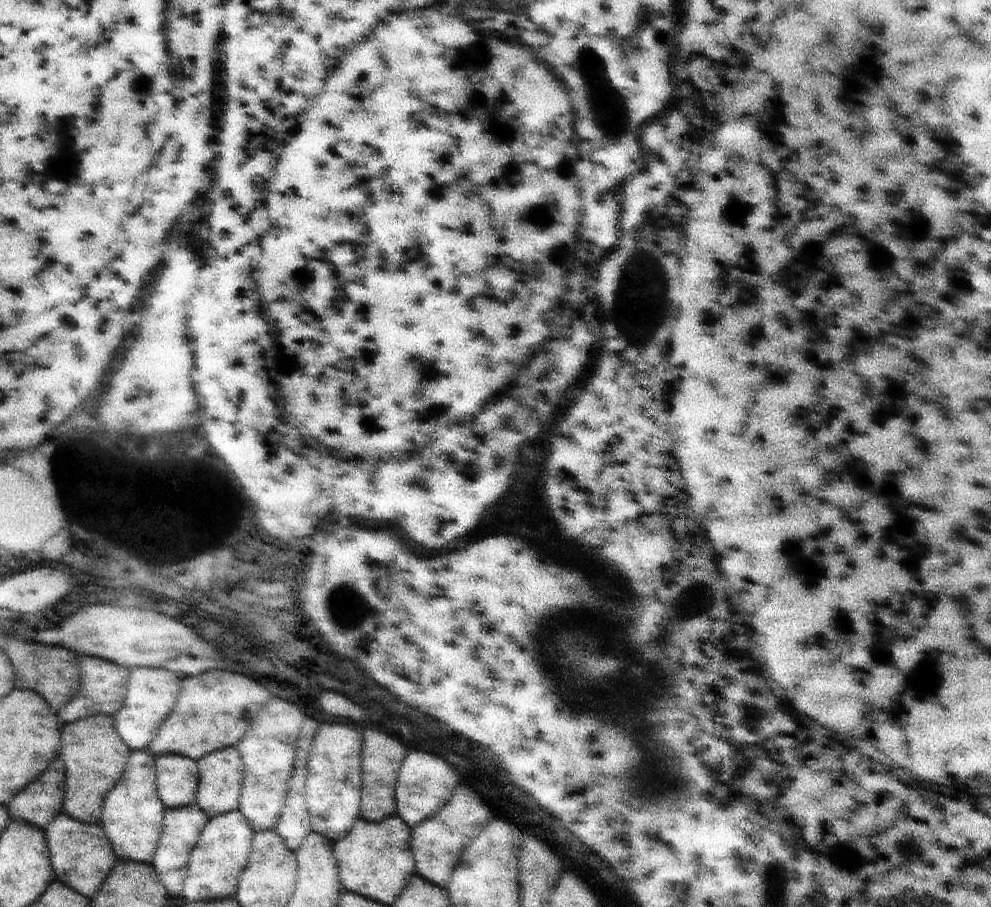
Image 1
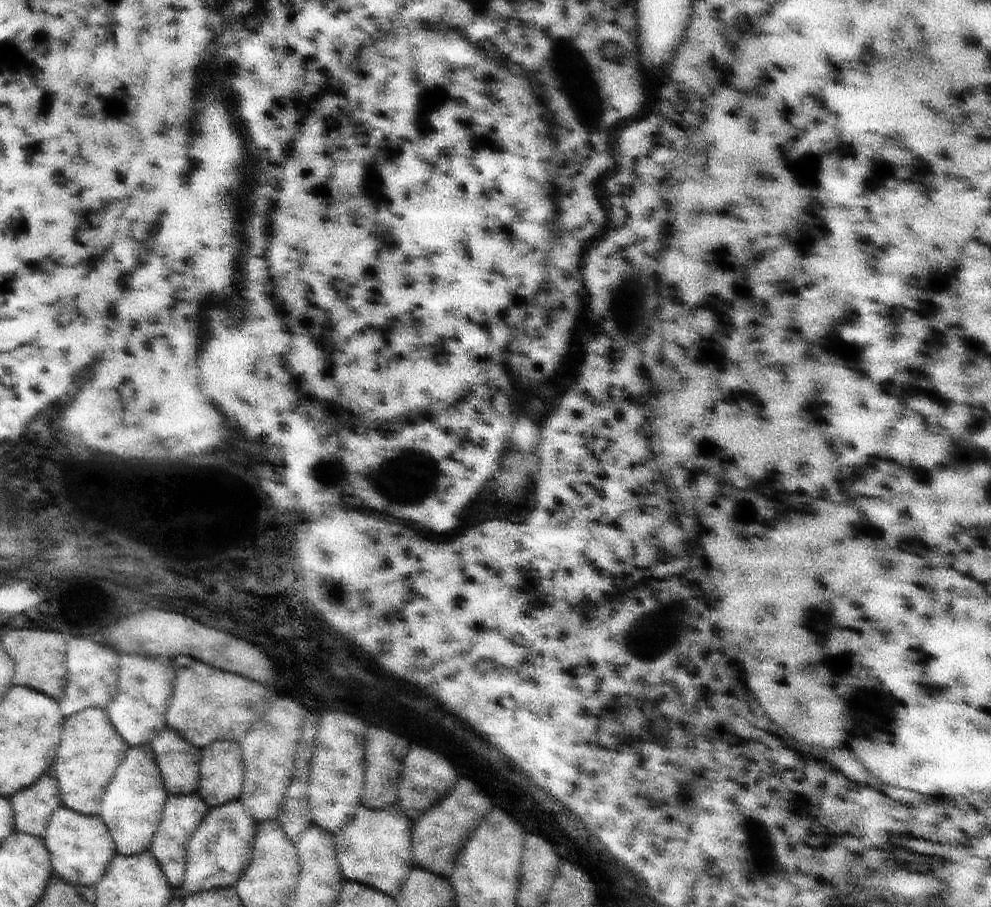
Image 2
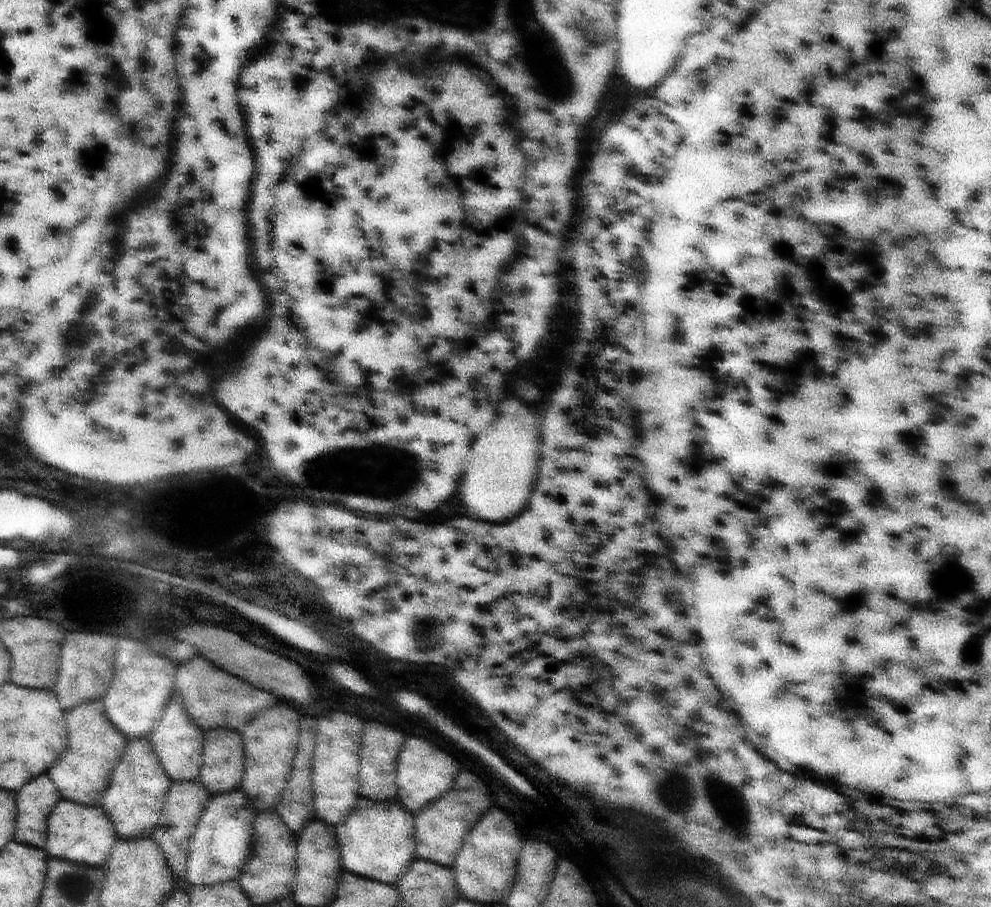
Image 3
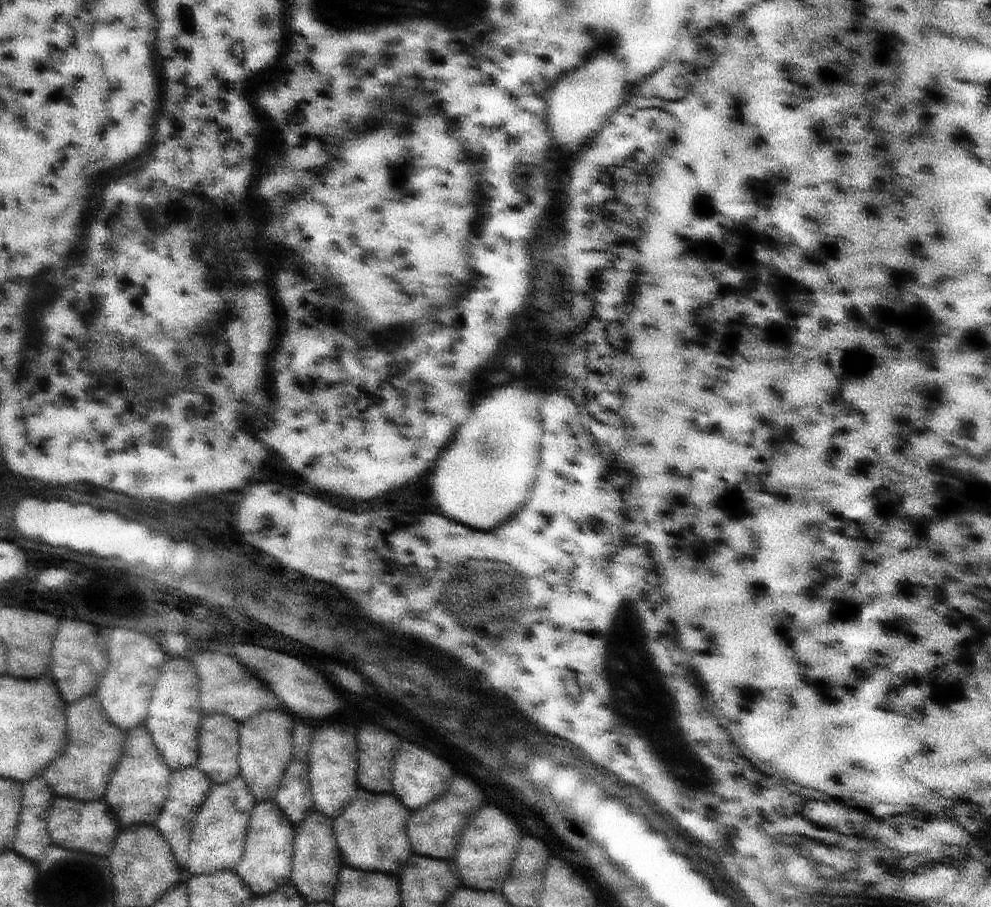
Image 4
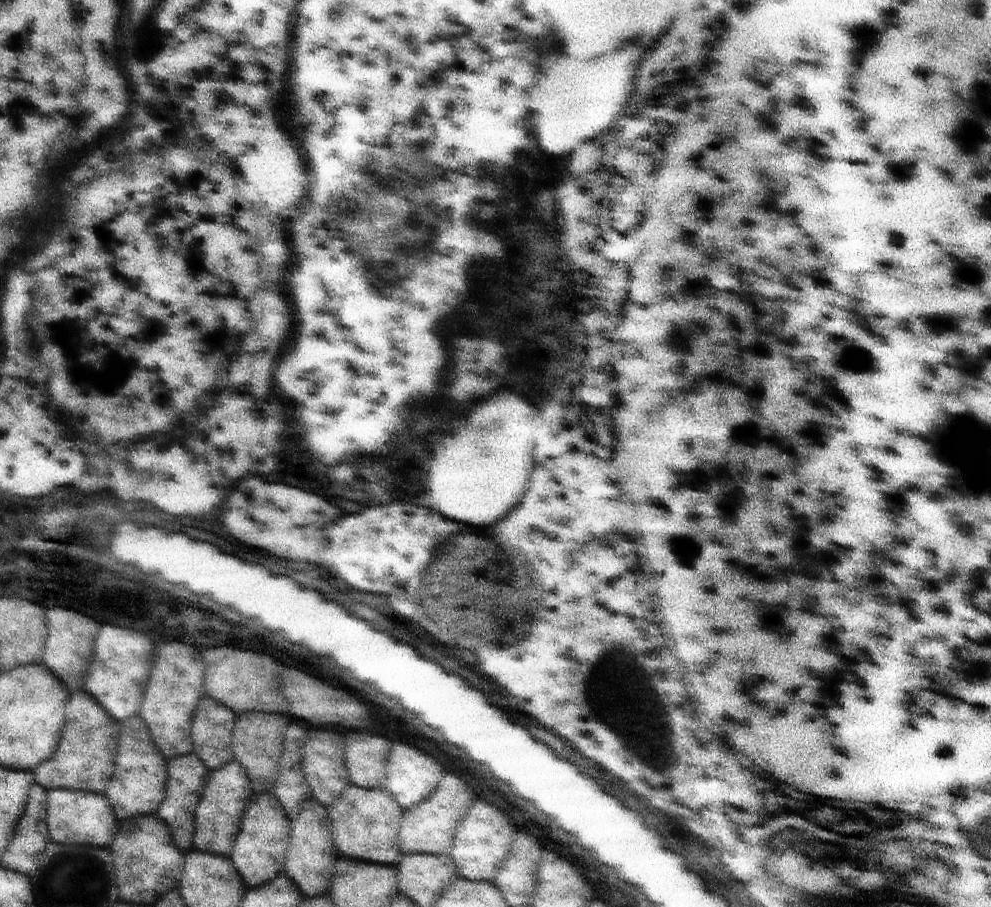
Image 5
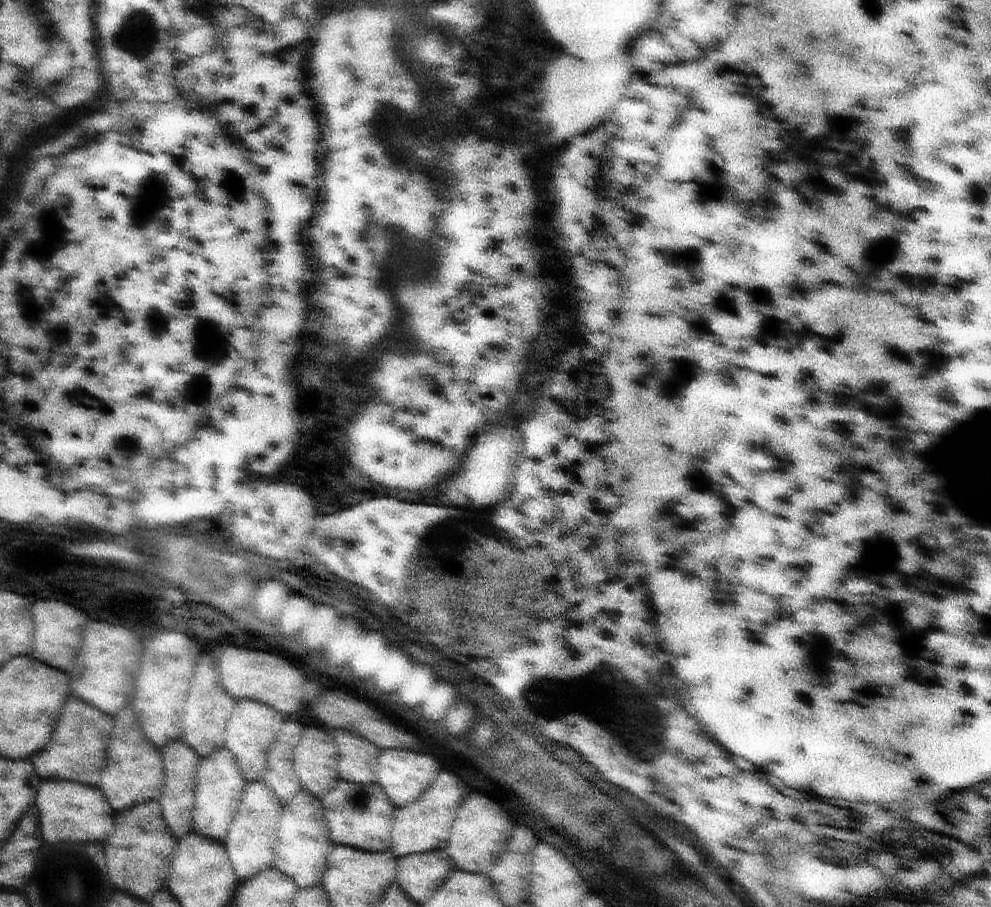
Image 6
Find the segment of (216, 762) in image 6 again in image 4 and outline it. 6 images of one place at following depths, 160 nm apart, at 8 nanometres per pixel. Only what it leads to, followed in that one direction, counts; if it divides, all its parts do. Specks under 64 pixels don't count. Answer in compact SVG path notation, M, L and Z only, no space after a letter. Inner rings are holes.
M240 775L229 783L215 784L210 789L209 796L205 798L205 805L201 806L201 812L198 813L198 818L195 822L194 832L191 834L187 871L194 876L222 871L235 872L238 862L242 862L242 859L246 856L246 837L250 832L250 827L255 826L254 809L256 809L258 803L259 800L254 791L251 790L250 786Z

